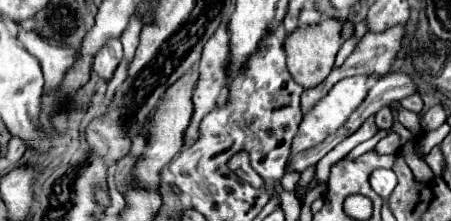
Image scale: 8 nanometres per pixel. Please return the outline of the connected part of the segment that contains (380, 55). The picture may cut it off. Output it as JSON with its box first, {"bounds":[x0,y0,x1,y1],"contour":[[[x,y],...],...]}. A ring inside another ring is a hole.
{"bounds":[302,24,404,112],"contour":[[[402,24],[390,28],[390,30],[382,32],[382,34],[366,34],[366,36],[358,42],[356,50],[346,58],[346,62],[344,62],[342,66],[334,68],[334,70],[328,74],[328,78],[326,78],[324,82],[320,82],[320,86],[314,86],[312,90],[304,90],[304,94],[302,94],[302,112],[308,112],[308,110],[310,110],[338,80],[342,80],[344,76],[358,76],[358,74],[370,76],[372,72],[376,72],[376,74],[386,74],[386,72],[390,70],[394,58],[396,58],[396,52],[400,50],[402,34],[404,34],[404,26],[402,26]]]}

